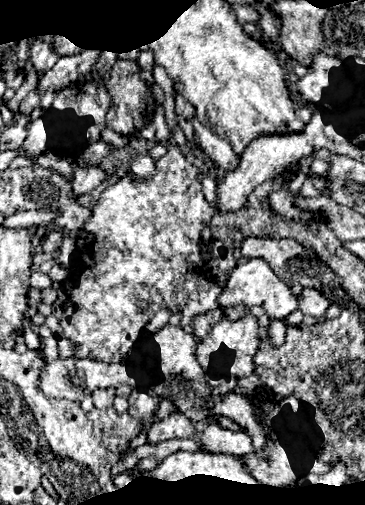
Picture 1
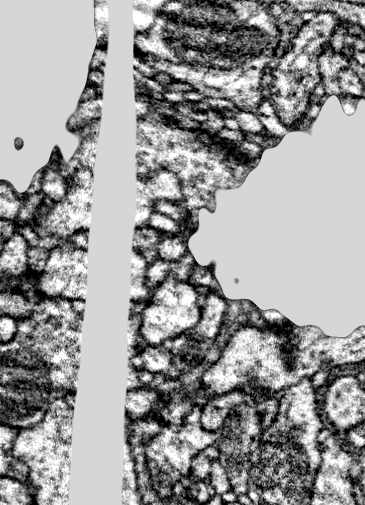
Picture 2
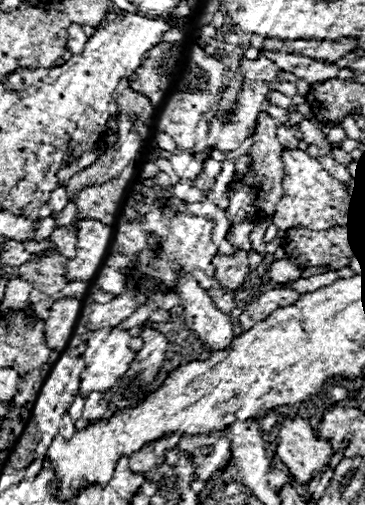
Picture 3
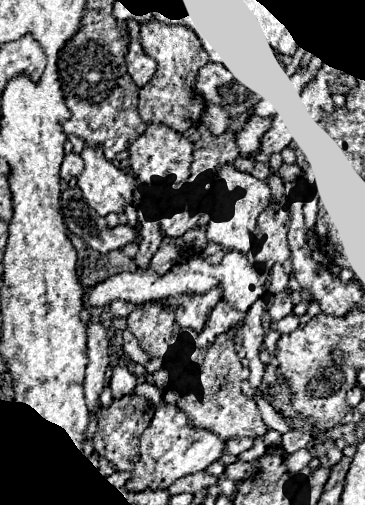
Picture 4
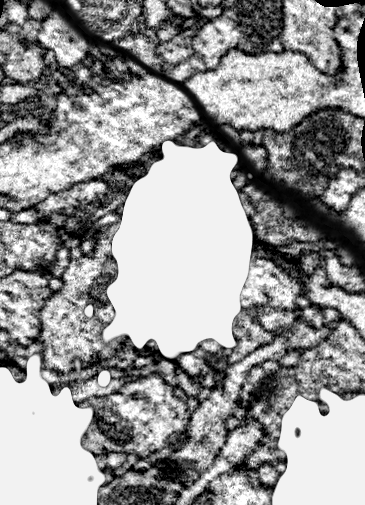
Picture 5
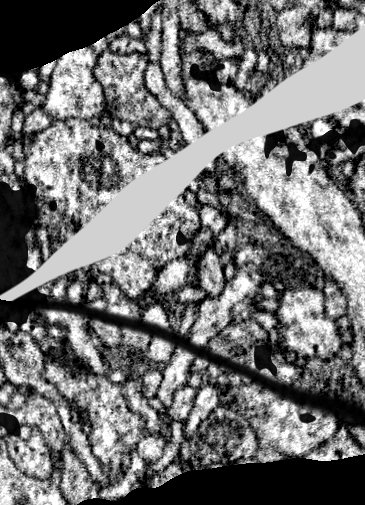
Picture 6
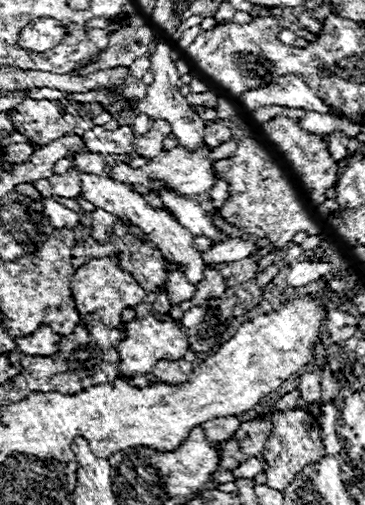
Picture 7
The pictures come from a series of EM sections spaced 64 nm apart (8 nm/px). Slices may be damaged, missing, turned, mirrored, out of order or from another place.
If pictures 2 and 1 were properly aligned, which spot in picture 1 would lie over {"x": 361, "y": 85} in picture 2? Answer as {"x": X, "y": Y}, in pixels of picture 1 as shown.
{"x": 22, "y": 124}

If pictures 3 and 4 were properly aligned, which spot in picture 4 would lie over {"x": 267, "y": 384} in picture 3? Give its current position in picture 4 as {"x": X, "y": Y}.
{"x": 26, "y": 326}

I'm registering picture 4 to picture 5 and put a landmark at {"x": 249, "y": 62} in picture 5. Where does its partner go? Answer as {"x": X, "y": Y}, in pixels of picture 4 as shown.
{"x": 3, "y": 130}

